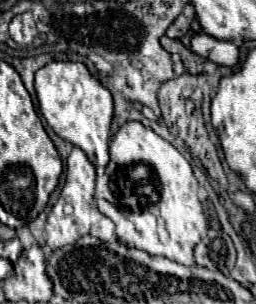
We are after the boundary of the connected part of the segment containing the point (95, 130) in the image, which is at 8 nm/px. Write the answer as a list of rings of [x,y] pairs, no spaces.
[[[49,62],[39,68],[35,72],[35,92],[49,128],[59,138],[79,146],[95,168],[105,168],[109,162],[109,128],[113,118],[111,92],[79,62]]]

